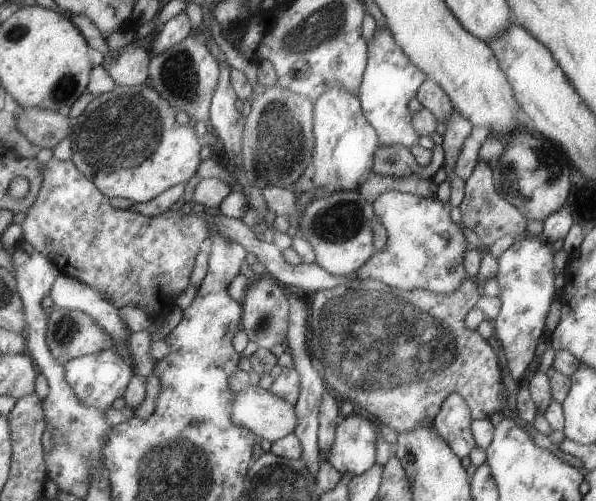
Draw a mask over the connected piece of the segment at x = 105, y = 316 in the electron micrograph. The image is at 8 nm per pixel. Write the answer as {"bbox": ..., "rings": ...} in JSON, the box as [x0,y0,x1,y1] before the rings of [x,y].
{"bbox":[51,273,133,366],"rings":[[[66,273],[60,274],[55,280],[51,295],[56,307],[80,309],[93,316],[97,323],[119,342],[120,354],[133,366],[133,359],[129,354],[129,345],[127,344],[131,333],[126,328],[126,324],[122,322],[122,318],[118,316],[117,306],[114,306],[112,301],[103,297],[98,289]]]}

